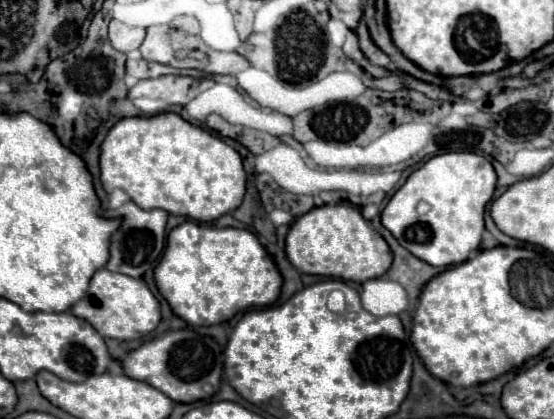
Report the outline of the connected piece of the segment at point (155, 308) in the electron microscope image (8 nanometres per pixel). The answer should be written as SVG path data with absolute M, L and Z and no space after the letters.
M99 269L89 285L89 295L71 307L73 315L87 319L103 337L133 341L151 333L161 321L161 307L155 295L149 291L143 279L131 279L127 275L111 273L107 269Z

